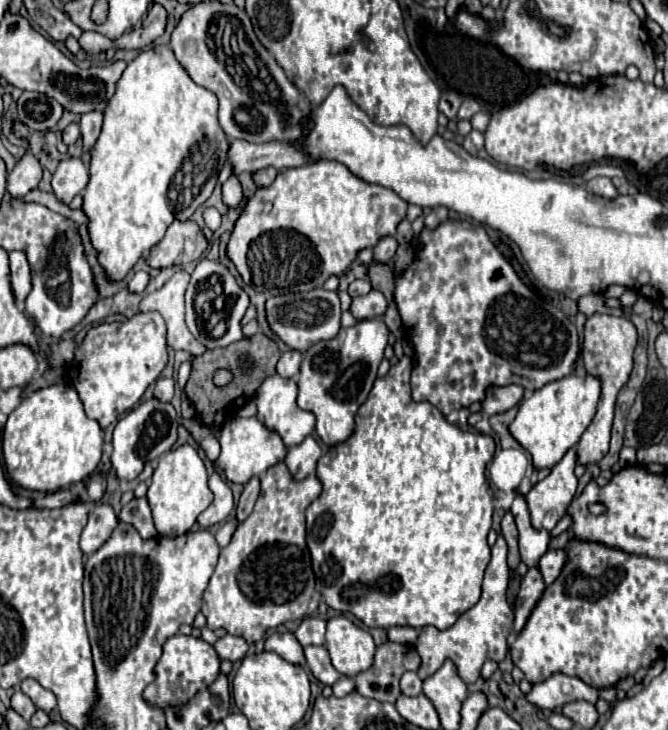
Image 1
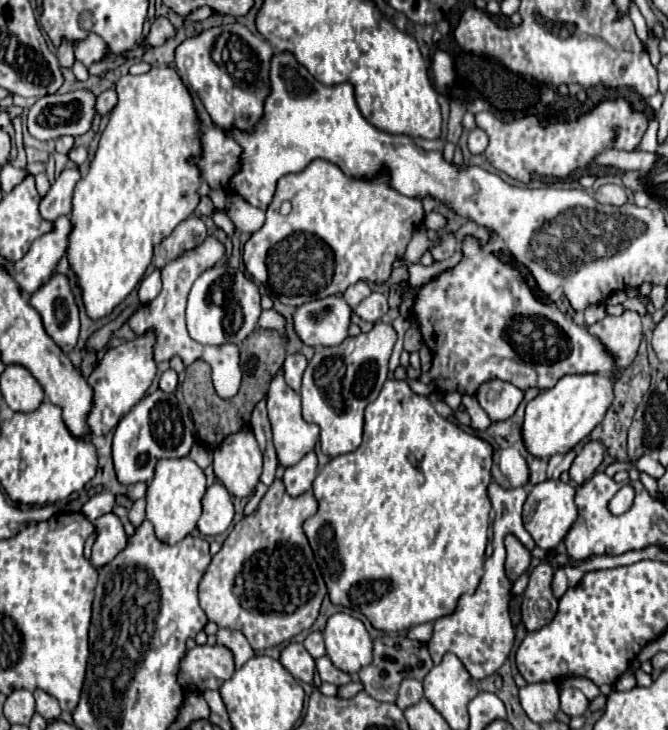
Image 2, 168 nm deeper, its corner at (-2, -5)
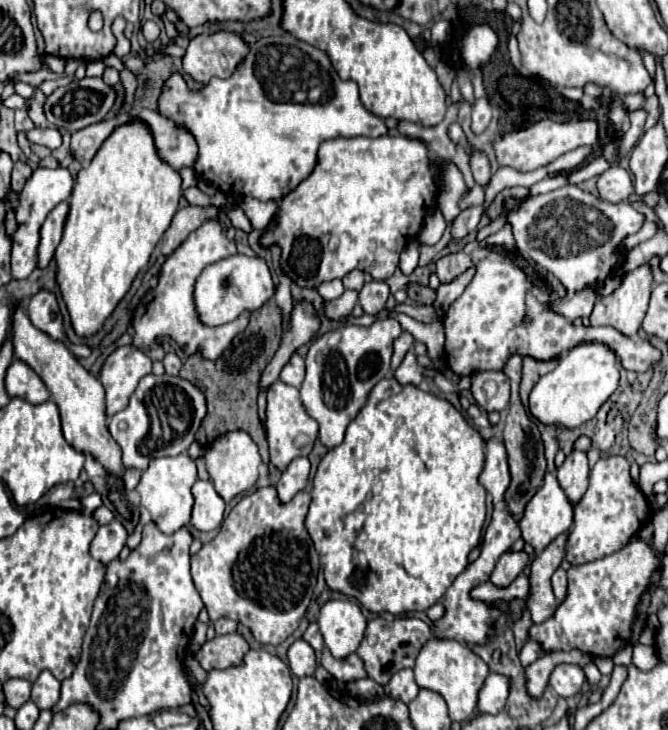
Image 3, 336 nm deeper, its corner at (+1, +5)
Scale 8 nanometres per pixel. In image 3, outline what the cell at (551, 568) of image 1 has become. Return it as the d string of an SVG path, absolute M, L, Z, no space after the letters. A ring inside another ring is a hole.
M559 568L553 574L553 592L555 592L557 602L561 602L565 598L565 592L567 592L567 572L563 568Z

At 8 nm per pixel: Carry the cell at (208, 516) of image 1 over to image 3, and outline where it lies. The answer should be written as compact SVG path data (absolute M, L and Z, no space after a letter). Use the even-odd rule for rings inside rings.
M197 480L193 486L193 496L195 496L195 506L193 506L191 524L203 532L219 528L223 522L225 500L217 494L213 482Z

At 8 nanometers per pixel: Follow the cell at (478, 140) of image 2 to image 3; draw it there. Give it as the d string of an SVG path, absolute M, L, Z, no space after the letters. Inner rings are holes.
M481 98L473 108L473 120L471 120L473 134L481 134L489 126L489 122L491 122L491 106L487 98Z

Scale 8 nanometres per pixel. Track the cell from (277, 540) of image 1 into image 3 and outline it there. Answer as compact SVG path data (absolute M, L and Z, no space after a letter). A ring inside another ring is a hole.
M263 486L249 496L243 496L223 520L219 534L209 544L203 544L203 548L195 556L191 556L191 576L209 612L211 622L223 616L231 618L247 626L257 642L273 646L287 640L299 628L299 622L305 616L305 610L311 602L311 594L317 584L319 572L317 552L303 526L309 504L311 494L305 490L297 492L291 502L283 504L277 496L275 486Z

